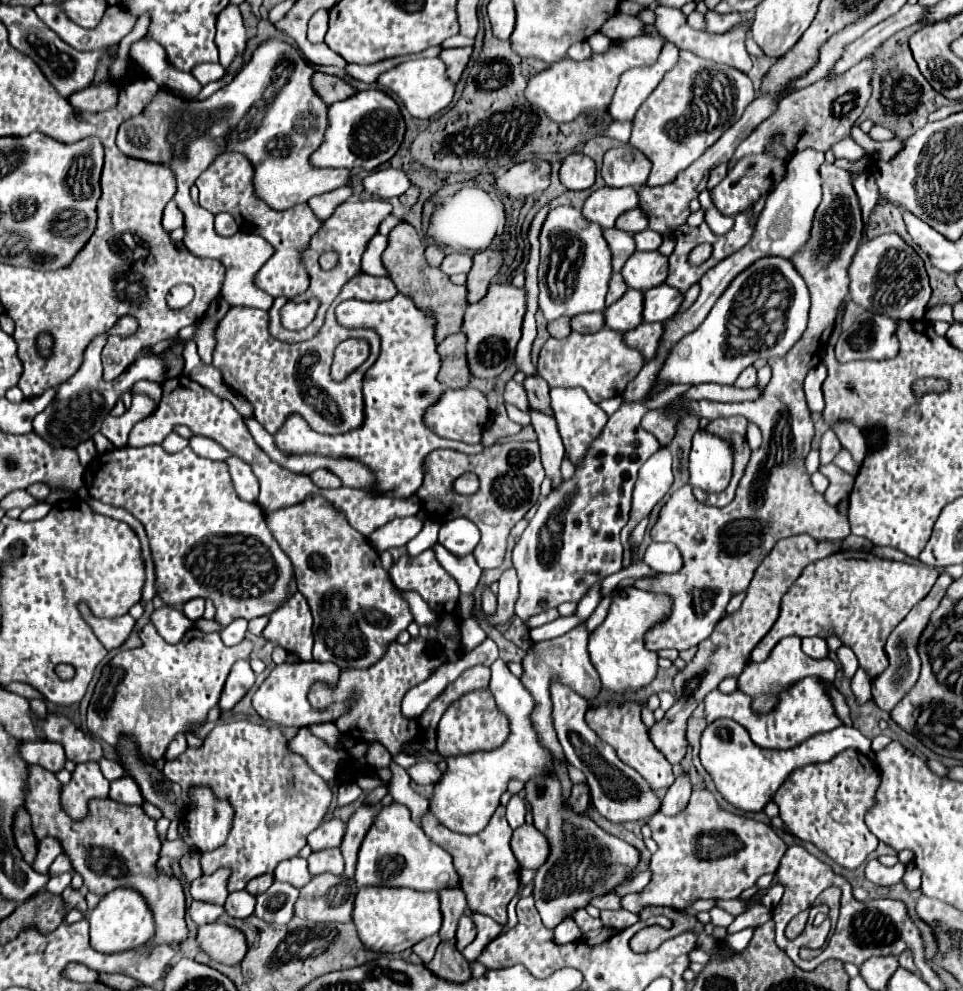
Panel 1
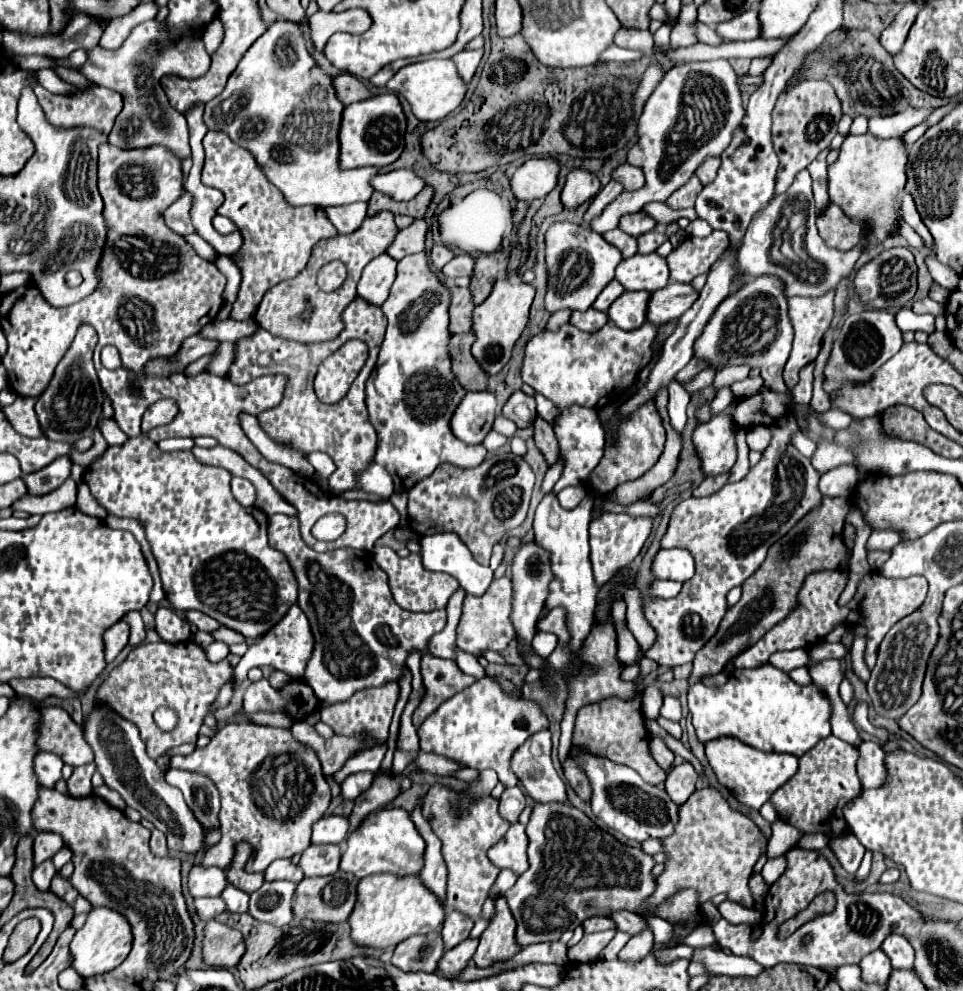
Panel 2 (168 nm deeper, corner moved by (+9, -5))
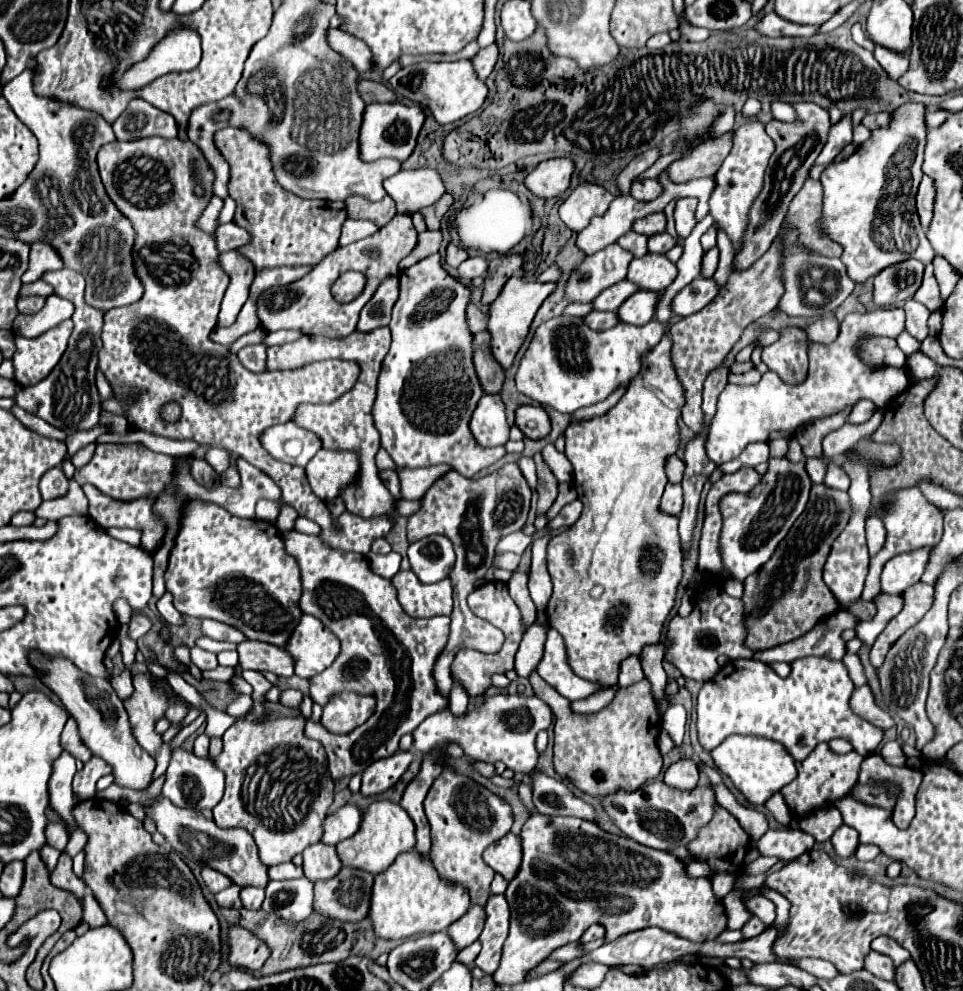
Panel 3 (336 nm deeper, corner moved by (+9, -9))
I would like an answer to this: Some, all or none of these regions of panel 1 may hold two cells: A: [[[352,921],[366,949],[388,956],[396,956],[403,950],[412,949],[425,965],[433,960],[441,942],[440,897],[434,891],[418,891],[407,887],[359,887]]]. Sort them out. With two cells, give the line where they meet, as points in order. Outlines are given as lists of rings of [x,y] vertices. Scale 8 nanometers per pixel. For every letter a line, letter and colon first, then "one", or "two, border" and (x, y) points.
A: two, border (438, 933), (420, 939), (412, 948)

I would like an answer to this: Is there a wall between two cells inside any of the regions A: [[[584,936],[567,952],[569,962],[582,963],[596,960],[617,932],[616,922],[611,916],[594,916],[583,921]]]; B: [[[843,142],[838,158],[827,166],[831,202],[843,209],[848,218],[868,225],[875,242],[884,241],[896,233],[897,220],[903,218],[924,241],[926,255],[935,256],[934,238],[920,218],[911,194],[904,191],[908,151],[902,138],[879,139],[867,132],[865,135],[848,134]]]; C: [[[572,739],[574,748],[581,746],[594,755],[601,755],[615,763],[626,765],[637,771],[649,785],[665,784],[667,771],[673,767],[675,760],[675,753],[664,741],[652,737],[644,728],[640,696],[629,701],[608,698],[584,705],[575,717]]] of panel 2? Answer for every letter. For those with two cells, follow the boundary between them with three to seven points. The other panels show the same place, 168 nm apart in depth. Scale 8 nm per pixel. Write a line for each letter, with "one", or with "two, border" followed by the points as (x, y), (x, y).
A: two, border (615, 930), (607, 929), (585, 934)
B: two, border (903, 191), (899, 193), (898, 198), (901, 217)
C: two, border (651, 736), (648, 740), (648, 750), (653, 760), (666, 772)

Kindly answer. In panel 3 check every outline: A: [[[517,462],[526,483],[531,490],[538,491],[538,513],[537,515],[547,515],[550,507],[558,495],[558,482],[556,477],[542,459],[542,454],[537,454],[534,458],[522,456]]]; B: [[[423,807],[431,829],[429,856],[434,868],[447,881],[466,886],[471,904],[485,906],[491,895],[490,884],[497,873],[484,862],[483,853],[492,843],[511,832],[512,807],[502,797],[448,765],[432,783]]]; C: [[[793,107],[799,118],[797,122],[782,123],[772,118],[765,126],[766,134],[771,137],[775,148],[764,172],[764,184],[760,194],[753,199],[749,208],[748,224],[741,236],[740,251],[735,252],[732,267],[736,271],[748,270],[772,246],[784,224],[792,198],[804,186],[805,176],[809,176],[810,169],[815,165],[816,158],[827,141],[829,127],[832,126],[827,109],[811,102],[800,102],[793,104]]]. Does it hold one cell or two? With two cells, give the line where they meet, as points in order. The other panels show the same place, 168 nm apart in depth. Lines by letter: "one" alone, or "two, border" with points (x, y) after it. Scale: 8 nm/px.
A: two, border (533, 458), (532, 460), (537, 471), (537, 488)
B: one
C: one

